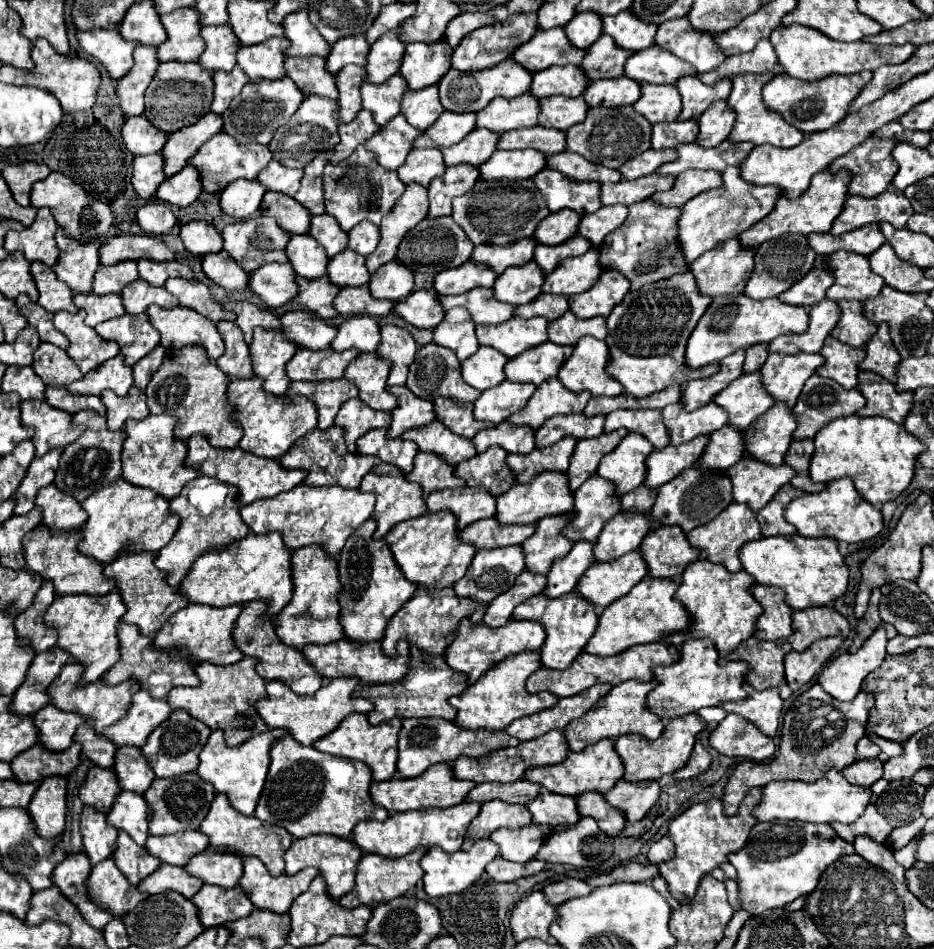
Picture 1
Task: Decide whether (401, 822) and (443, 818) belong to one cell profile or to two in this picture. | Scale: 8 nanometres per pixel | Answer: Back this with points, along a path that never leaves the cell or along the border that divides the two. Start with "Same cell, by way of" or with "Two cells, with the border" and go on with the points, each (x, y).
Same cell, by way of (422, 818)

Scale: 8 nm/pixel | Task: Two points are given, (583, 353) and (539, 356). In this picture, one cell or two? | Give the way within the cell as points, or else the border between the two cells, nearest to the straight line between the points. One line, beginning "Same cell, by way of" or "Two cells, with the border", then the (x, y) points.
Two cells, with the border (558, 376), (560, 369), (564, 366), (564, 363), (567, 362), (567, 360), (572, 356), (572, 353), (574, 352), (574, 347)

